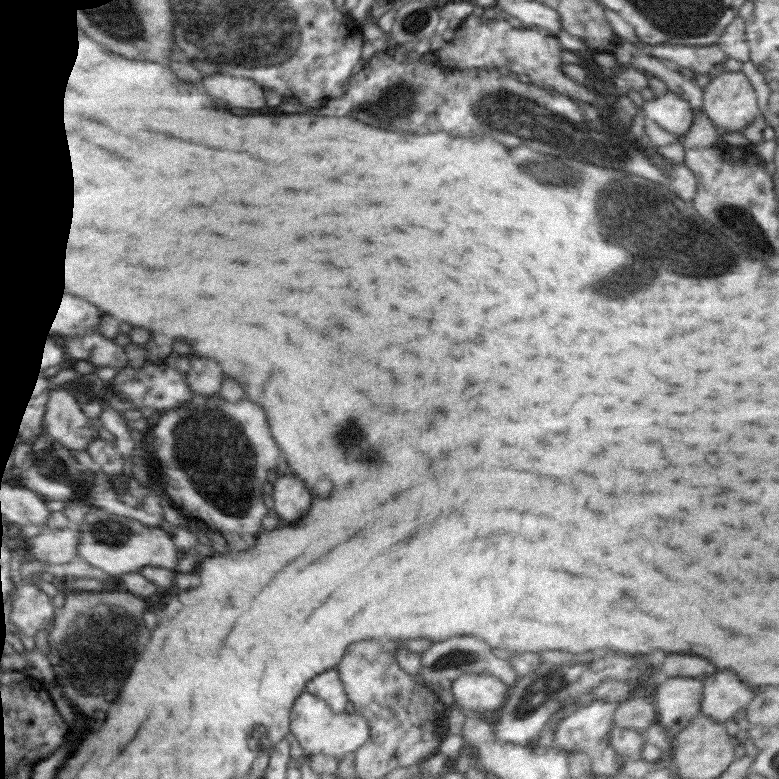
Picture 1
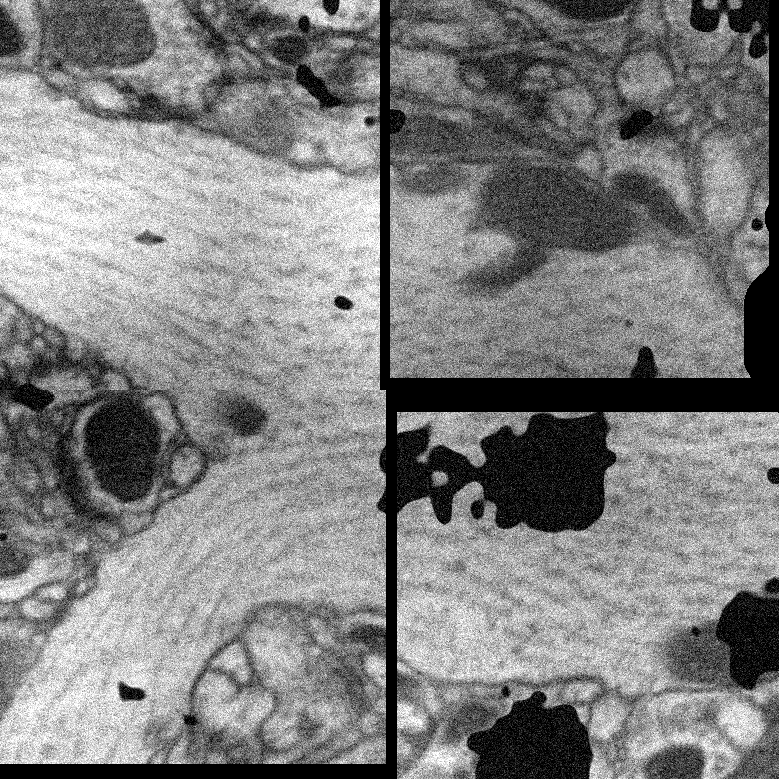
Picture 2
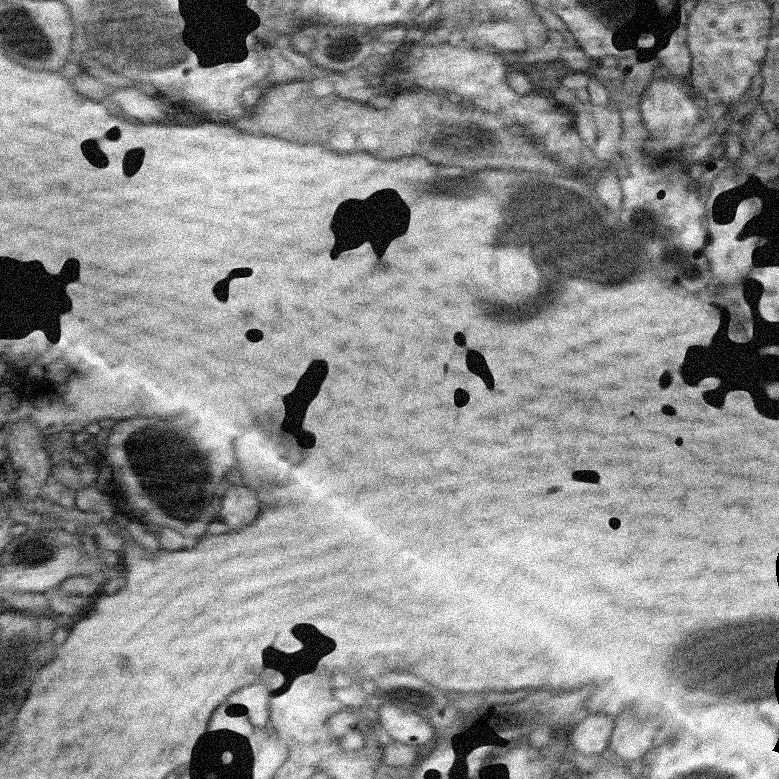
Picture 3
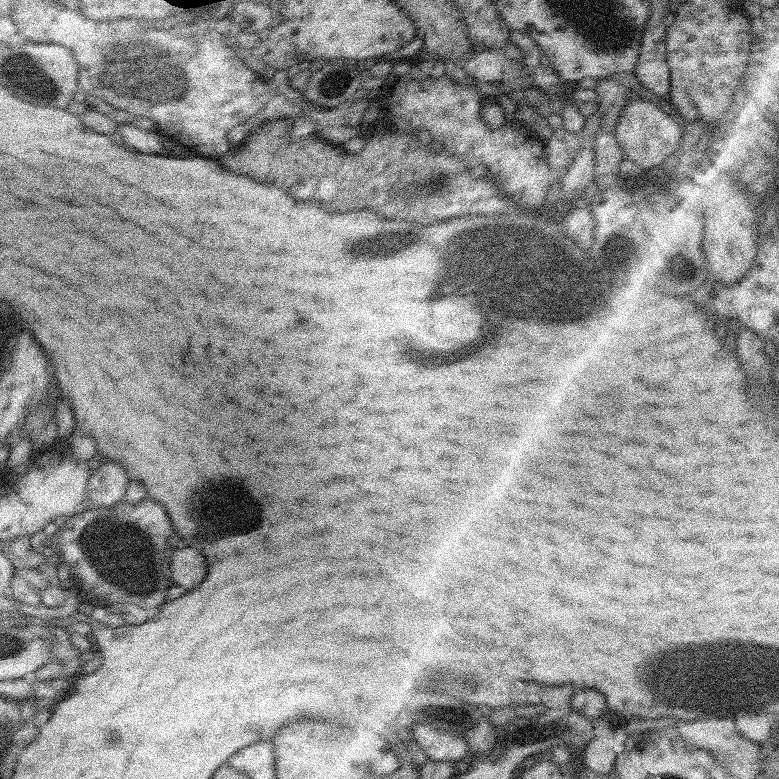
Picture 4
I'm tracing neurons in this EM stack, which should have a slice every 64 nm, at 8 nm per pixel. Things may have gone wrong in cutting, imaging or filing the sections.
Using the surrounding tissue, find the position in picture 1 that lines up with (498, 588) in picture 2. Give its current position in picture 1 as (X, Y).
(582, 555)

